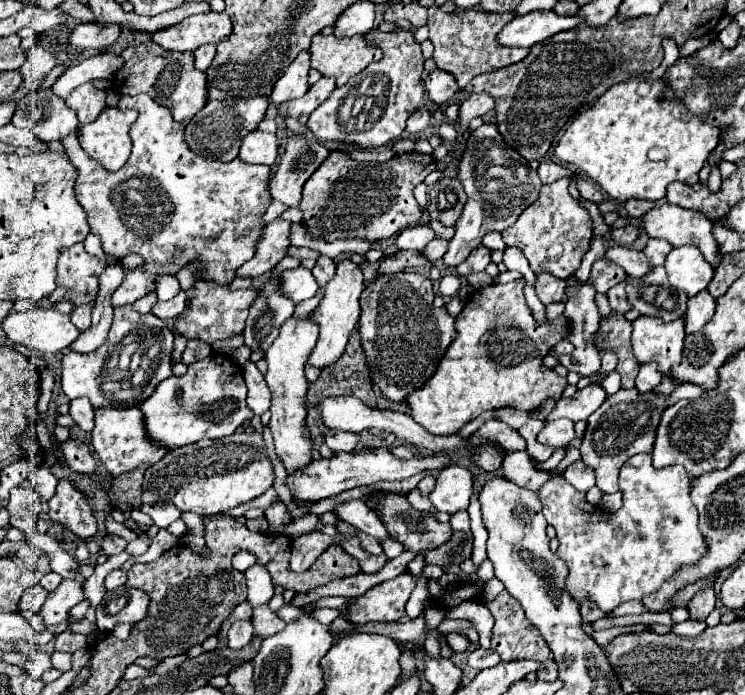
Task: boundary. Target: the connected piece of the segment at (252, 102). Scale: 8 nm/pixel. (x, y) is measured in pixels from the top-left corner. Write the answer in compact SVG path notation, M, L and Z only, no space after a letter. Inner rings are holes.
M250 98L250 100L210 100L186 126L184 140L192 152L202 158L216 158L222 162L238 158L238 148L244 136L256 130L258 122L264 118L268 108L268 98Z

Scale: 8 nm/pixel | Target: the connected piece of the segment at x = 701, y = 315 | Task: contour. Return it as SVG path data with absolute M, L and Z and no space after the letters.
M702 290L698 296L692 296L688 300L688 310L686 310L686 334L692 334L700 328L704 328L706 322L714 316L716 310L716 300L710 296L708 290Z

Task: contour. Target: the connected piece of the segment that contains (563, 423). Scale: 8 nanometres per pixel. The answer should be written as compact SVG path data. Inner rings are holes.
M566 418L546 422L542 432L538 434L538 442L552 446L552 448L566 448L574 438L576 438L574 422L570 422Z

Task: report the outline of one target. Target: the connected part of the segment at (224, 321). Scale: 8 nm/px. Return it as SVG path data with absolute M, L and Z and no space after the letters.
M198 280L194 288L188 290L188 300L190 308L180 314L180 320L176 324L176 330L184 334L186 338L200 338L208 344L214 340L230 338L232 334L238 334L244 330L244 322L248 318L248 308L256 300L258 292L256 290L236 290L230 292L226 286L220 286L210 280Z

